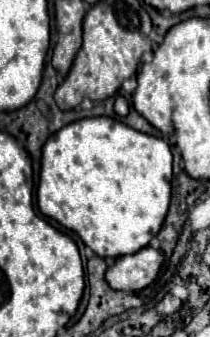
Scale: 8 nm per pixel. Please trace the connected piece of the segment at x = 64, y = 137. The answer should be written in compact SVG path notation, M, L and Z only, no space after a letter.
M82 118L60 128L42 146L36 204L44 216L74 230L100 258L116 258L148 246L162 228L170 204L170 180L172 152L162 138L138 132L116 118Z

